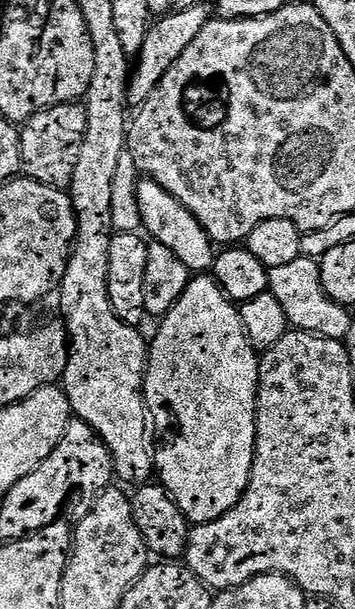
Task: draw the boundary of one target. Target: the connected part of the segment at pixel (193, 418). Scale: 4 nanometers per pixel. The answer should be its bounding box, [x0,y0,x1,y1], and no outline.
[144,276,260,526]

